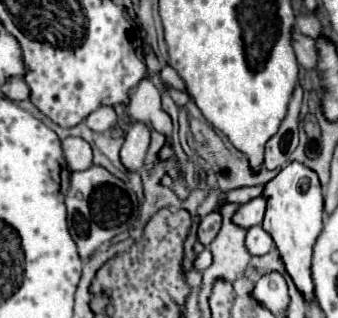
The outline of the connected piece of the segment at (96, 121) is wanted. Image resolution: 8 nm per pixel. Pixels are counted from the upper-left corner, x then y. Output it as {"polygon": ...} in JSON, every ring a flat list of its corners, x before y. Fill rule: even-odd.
{"polygon":[[100,107,92,115,88,115,86,125,94,133,108,133,108,131,112,131,116,127,116,113,114,113,112,107]]}

